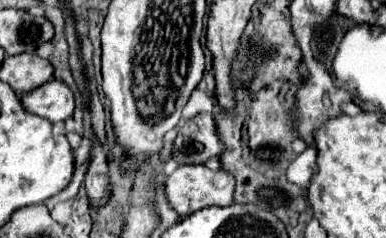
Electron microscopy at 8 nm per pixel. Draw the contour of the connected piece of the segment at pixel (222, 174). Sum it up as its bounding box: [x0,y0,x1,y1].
[165,164,235,216]

